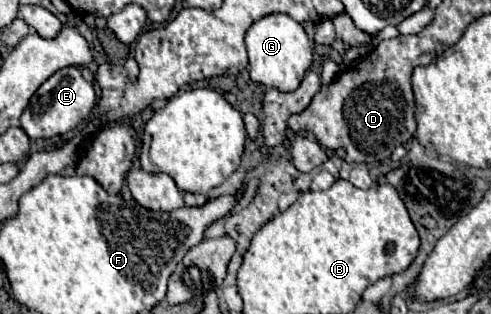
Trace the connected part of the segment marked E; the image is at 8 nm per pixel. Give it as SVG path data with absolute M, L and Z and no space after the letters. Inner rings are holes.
M64 67L56 71L50 79L46 79L40 89L32 95L30 105L20 117L22 129L30 139L50 139L50 137L62 137L70 131L74 131L78 125L86 123L90 119L90 113L96 105L96 95L92 83L88 83L78 67Z

